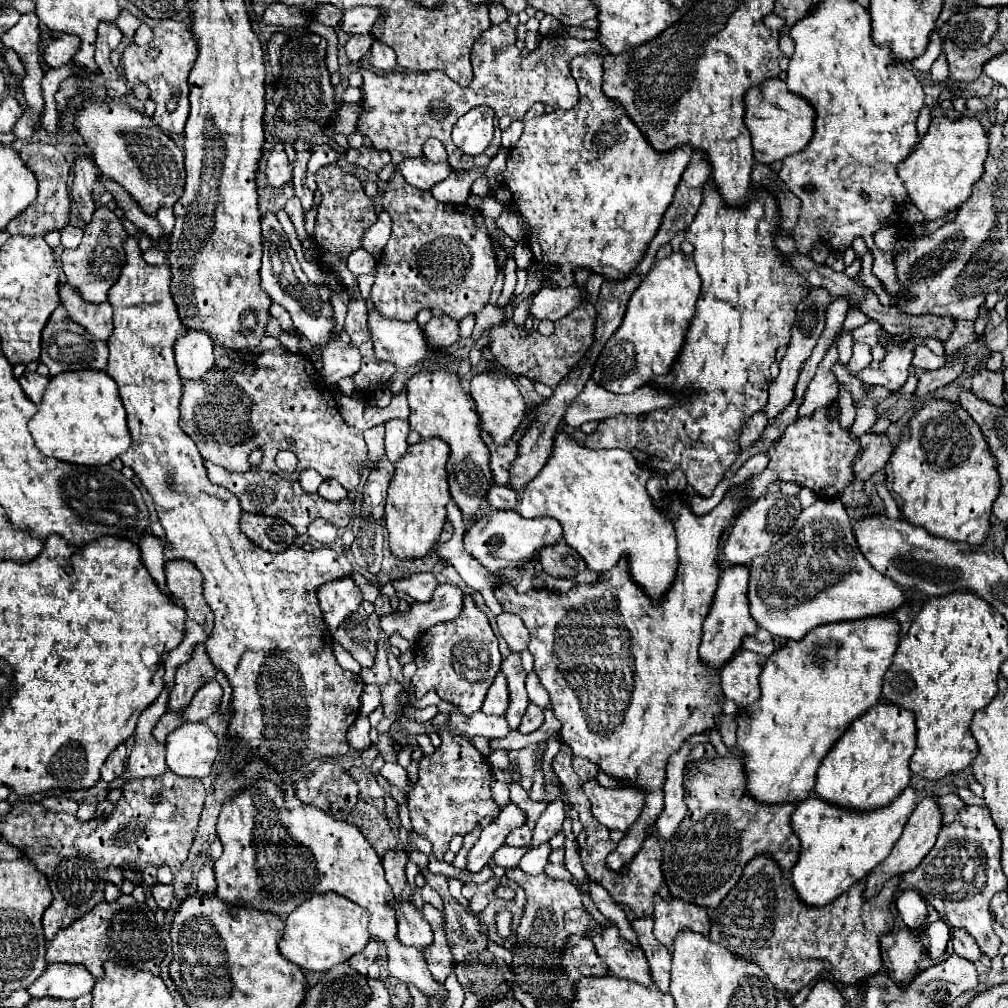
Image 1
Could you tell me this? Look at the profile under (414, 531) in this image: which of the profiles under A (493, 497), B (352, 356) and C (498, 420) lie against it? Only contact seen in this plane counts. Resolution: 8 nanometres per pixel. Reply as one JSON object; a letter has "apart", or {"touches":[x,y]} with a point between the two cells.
{"A":"apart","B":"apart","C":"apart"}

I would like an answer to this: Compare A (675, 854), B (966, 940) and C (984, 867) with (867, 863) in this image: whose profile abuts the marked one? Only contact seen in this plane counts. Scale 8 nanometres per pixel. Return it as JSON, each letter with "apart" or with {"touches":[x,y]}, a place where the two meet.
{"A":{"touches":[798,840]},"B":"apart","C":"apart"}

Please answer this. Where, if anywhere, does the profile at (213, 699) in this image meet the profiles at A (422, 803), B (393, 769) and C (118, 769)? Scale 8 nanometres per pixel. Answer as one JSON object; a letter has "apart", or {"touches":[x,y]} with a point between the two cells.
{"A":"apart","B":"apart","C":"apart"}

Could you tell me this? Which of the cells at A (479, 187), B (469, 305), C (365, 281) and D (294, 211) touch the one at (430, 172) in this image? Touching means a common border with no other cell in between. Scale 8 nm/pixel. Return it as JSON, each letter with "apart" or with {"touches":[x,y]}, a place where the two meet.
{"A":"apart","B":{"touches":[408,183]},"C":"apart","D":"apart"}

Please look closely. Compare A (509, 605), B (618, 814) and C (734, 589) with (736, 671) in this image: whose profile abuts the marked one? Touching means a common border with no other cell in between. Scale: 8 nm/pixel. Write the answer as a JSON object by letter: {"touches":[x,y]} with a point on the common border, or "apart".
{"A":{"touches":[720,685]},"B":"apart","C":{"touches":[730,658]}}

